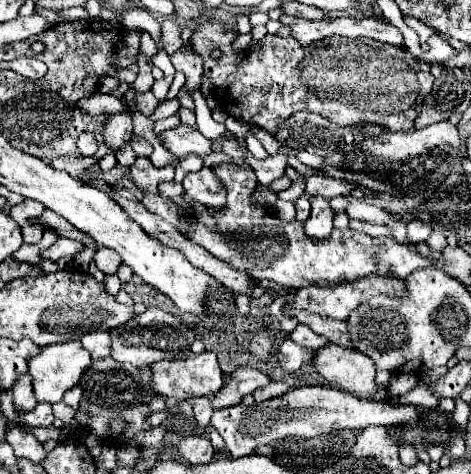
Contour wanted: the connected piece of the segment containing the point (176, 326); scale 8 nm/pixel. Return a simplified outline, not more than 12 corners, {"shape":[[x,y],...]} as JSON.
{"shape":[[147,308],[111,330],[111,358],[137,368],[189,358],[179,318]]}

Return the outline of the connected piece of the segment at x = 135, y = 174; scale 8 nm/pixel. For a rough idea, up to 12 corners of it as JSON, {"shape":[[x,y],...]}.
{"shape":[[137,158],[131,178],[143,192],[155,194],[159,182],[173,180],[171,166],[155,168]]}

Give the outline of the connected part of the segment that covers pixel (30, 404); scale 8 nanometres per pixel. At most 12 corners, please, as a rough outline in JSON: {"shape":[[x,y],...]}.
{"shape":[[29,374],[13,384],[13,404],[29,412],[37,406]]}

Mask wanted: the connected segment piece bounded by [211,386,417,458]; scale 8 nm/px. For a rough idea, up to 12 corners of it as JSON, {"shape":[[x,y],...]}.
{"shape":[[301,386],[215,410],[231,456],[315,432],[405,424],[417,406]]}

